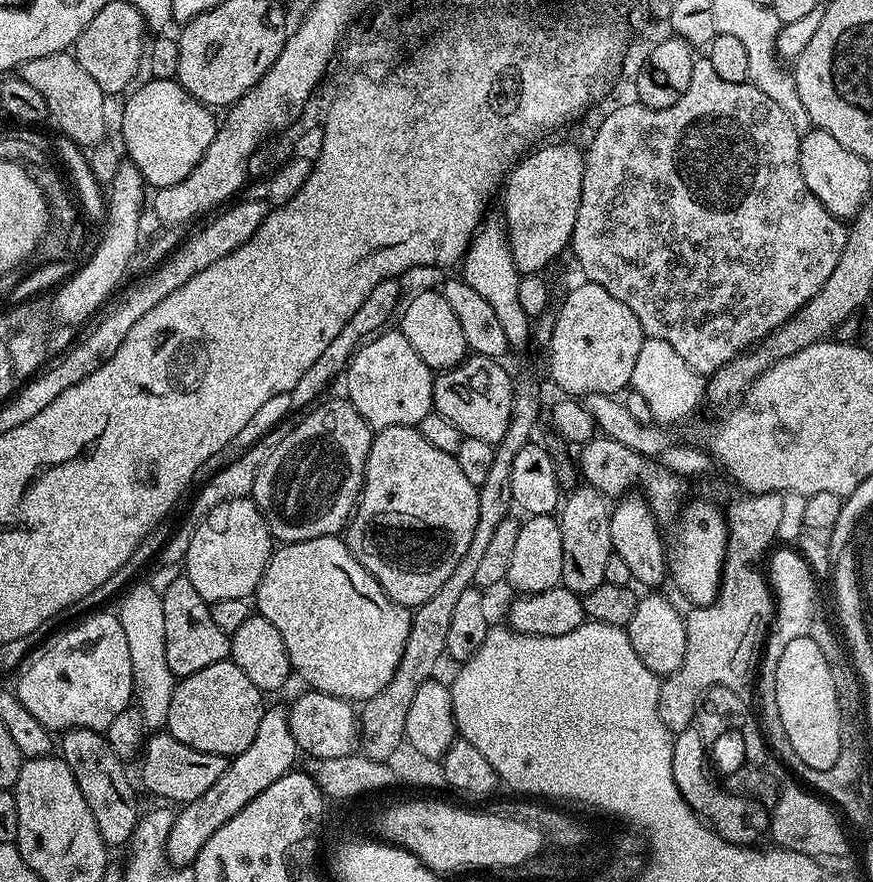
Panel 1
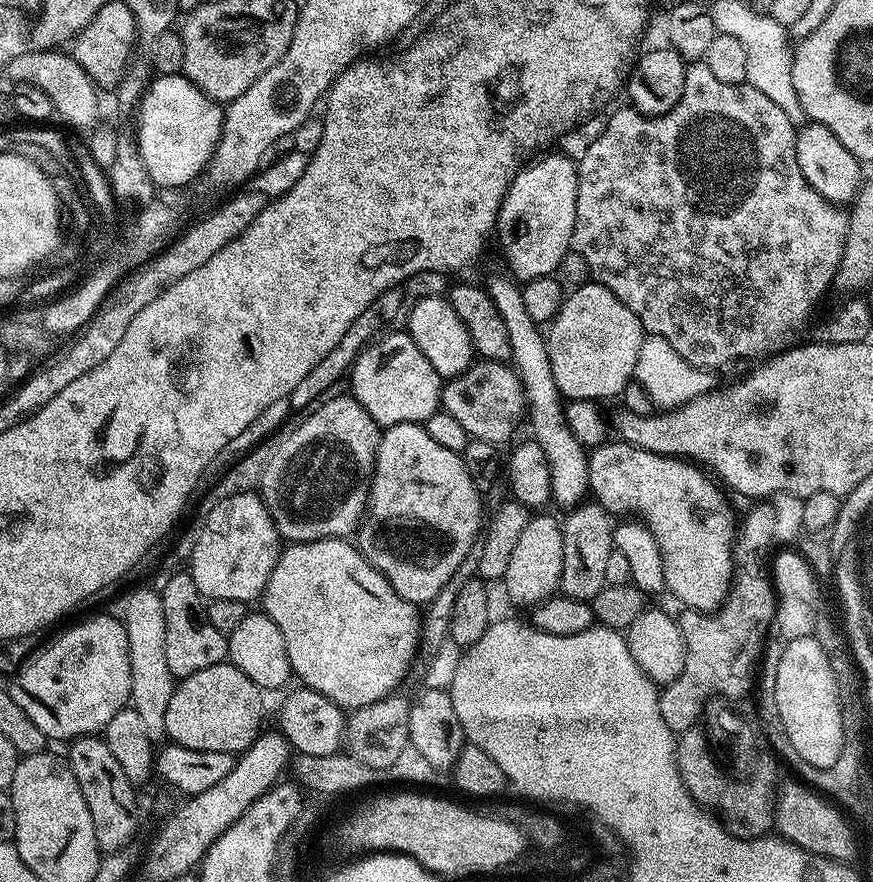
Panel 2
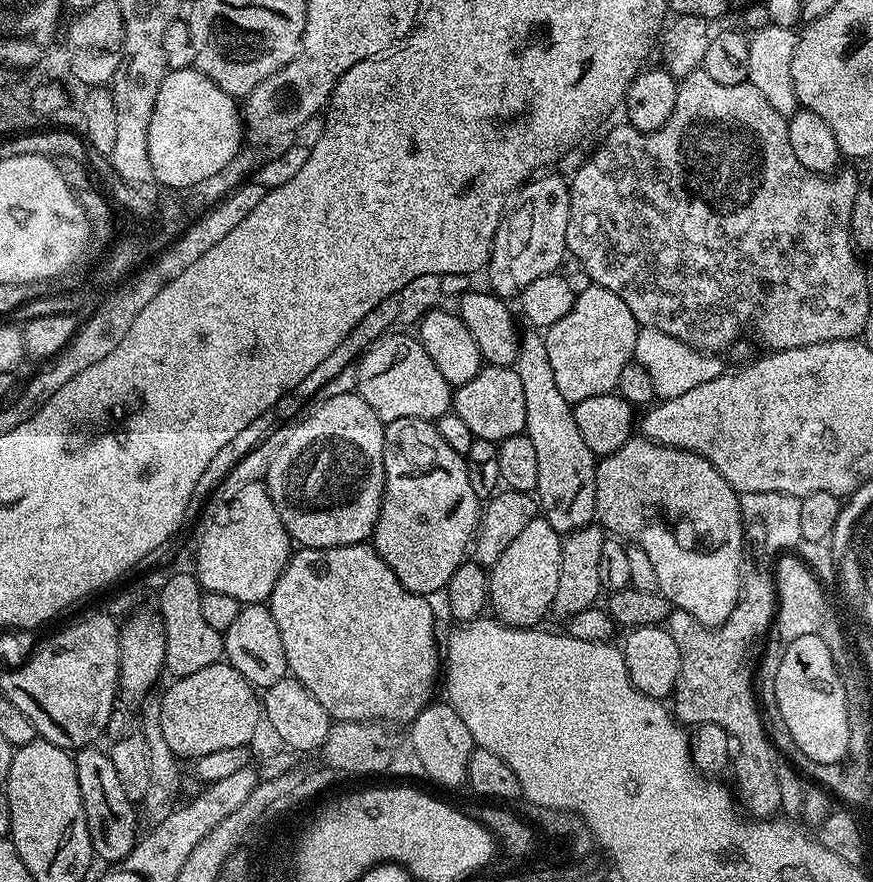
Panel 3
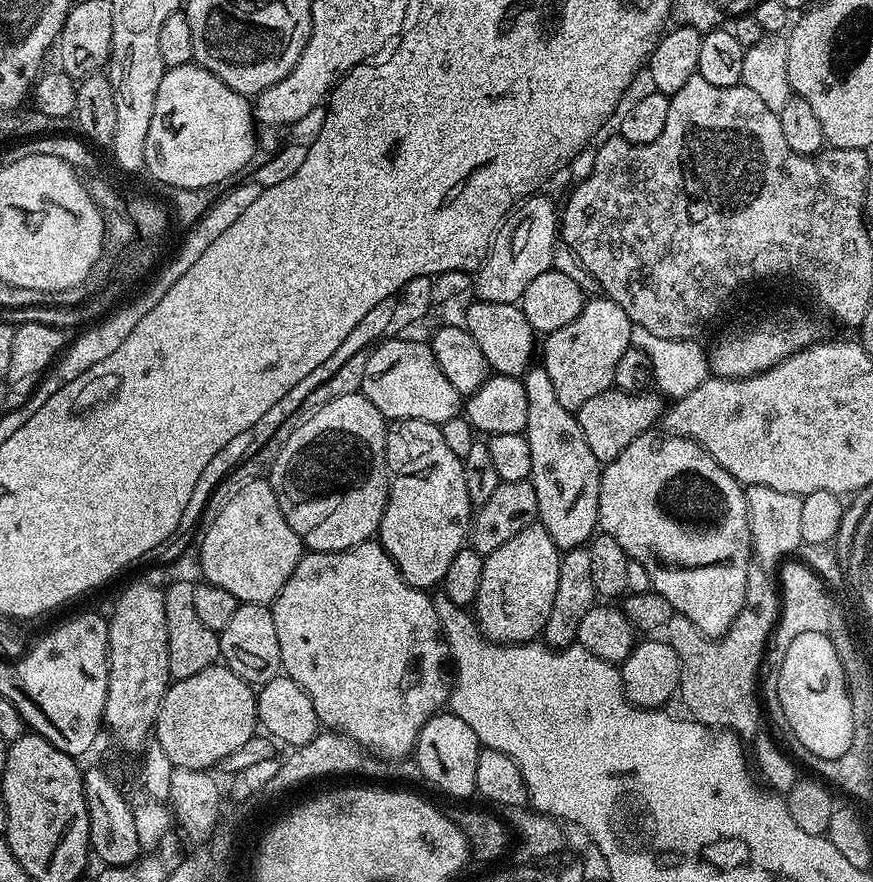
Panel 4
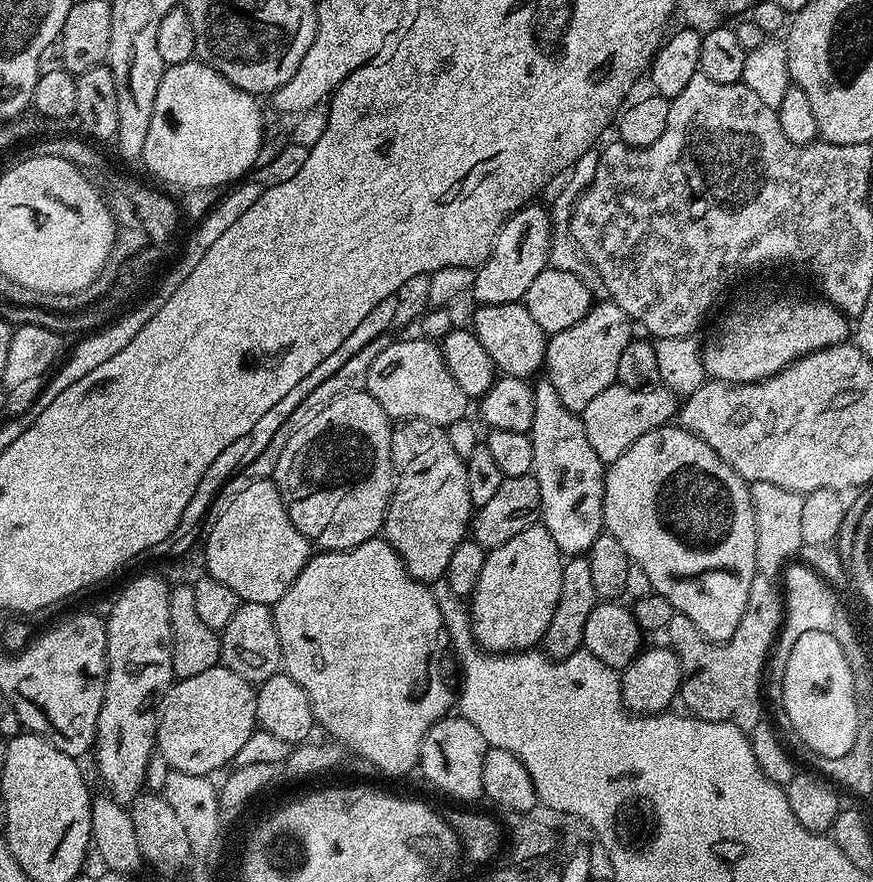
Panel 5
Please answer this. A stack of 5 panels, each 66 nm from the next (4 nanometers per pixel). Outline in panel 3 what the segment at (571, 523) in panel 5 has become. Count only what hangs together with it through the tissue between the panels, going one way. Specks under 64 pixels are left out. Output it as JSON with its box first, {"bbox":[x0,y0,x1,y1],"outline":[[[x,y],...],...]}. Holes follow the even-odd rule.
{"bbox":[515,330,598,534],"outline":[[[528,330],[521,335],[520,349],[518,350],[518,358],[515,362],[515,370],[519,380],[522,381],[522,394],[526,398],[526,426],[524,432],[530,438],[530,442],[534,442],[534,450],[538,453],[538,486],[535,495],[538,497],[538,508],[542,513],[543,519],[550,522],[550,526],[554,526],[554,530],[561,534],[577,532],[580,528],[586,527],[597,519],[596,514],[596,466],[598,457],[590,450],[590,446],[586,446],[586,441],[582,439],[582,434],[578,430],[578,422],[574,422],[574,414],[572,413],[573,405],[569,404],[566,398],[562,398],[562,393],[558,391],[558,386],[554,383],[554,370],[550,367],[550,354],[546,354],[546,346],[544,345],[544,337],[539,331]]]}

